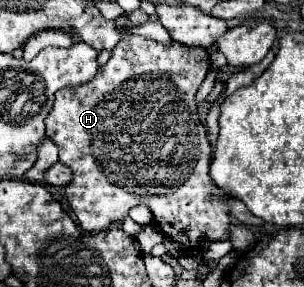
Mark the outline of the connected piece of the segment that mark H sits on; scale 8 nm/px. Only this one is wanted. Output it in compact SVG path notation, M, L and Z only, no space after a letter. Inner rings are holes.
M127 36L123 38L115 50L113 56L109 58L107 64L103 64L95 78L91 78L91 82L83 84L83 86L73 86L73 88L63 88L55 94L55 104L51 114L47 116L47 138L53 140L59 148L59 162L63 162L65 166L69 166L73 170L73 180L71 184L65 188L67 200L71 210L77 214L79 224L85 232L99 232L105 230L109 224L113 222L121 222L127 212L137 206L137 204L145 204L151 212L153 218L157 222L157 226L165 232L167 238L171 238L173 242L177 242L179 246L183 246L185 250L201 250L205 244L215 242L215 240L227 240L229 238L229 214L231 214L231 206L227 204L231 200L231 196L223 190L219 190L215 186L215 182L209 176L209 164L211 164L211 144L207 140L207 132L199 120L197 114L197 102L195 102L195 94L201 86L201 82L205 80L205 74L209 70L209 54L205 48L187 48L187 46L179 46L177 42L171 44L159 44L151 38L145 36Z

